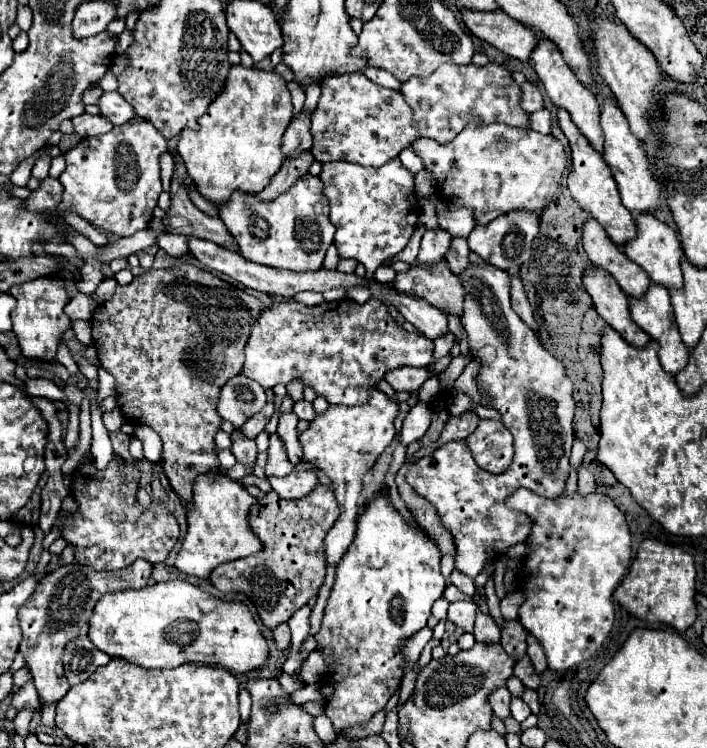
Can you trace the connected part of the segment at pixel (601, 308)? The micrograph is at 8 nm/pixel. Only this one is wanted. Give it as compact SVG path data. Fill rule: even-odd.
M588 268L584 272L584 288L592 296L596 312L612 326L628 344L636 348L644 348L650 342L650 336L642 332L642 328L636 326L636 322L630 318L628 310L628 296L620 290L616 280L608 276L602 268Z

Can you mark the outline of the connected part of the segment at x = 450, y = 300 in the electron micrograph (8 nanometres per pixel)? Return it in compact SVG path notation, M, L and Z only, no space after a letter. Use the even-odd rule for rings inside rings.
M446 260L428 264L428 268L424 268L424 264L410 264L408 270L396 274L394 286L400 292L428 300L440 310L452 312L456 316L462 314L464 288L458 276L448 268Z

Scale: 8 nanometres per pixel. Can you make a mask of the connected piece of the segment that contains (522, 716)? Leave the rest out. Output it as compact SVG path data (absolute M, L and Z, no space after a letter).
M512 698L510 708L512 708L512 716L514 716L518 722L522 722L522 720L526 720L526 718L530 716L530 708L528 708L528 704L526 704L522 698Z

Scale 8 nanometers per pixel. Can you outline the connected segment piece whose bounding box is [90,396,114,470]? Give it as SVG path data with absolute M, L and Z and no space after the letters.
M92 396L90 402L92 402L92 448L90 450L94 454L94 466L98 470L104 470L110 464L114 450L112 450L112 444L110 444L108 430L102 424L102 412L96 408L98 406L96 396Z

